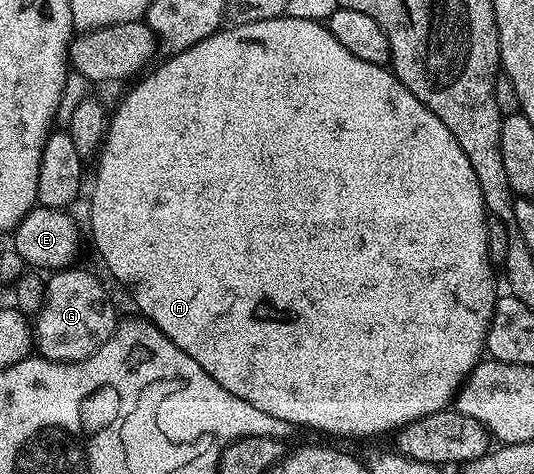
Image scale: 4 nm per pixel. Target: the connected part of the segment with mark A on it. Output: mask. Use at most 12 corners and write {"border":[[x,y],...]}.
{"border":[[322,21],[110,115],[91,238],[291,428],[448,409],[497,297],[453,132]]}

